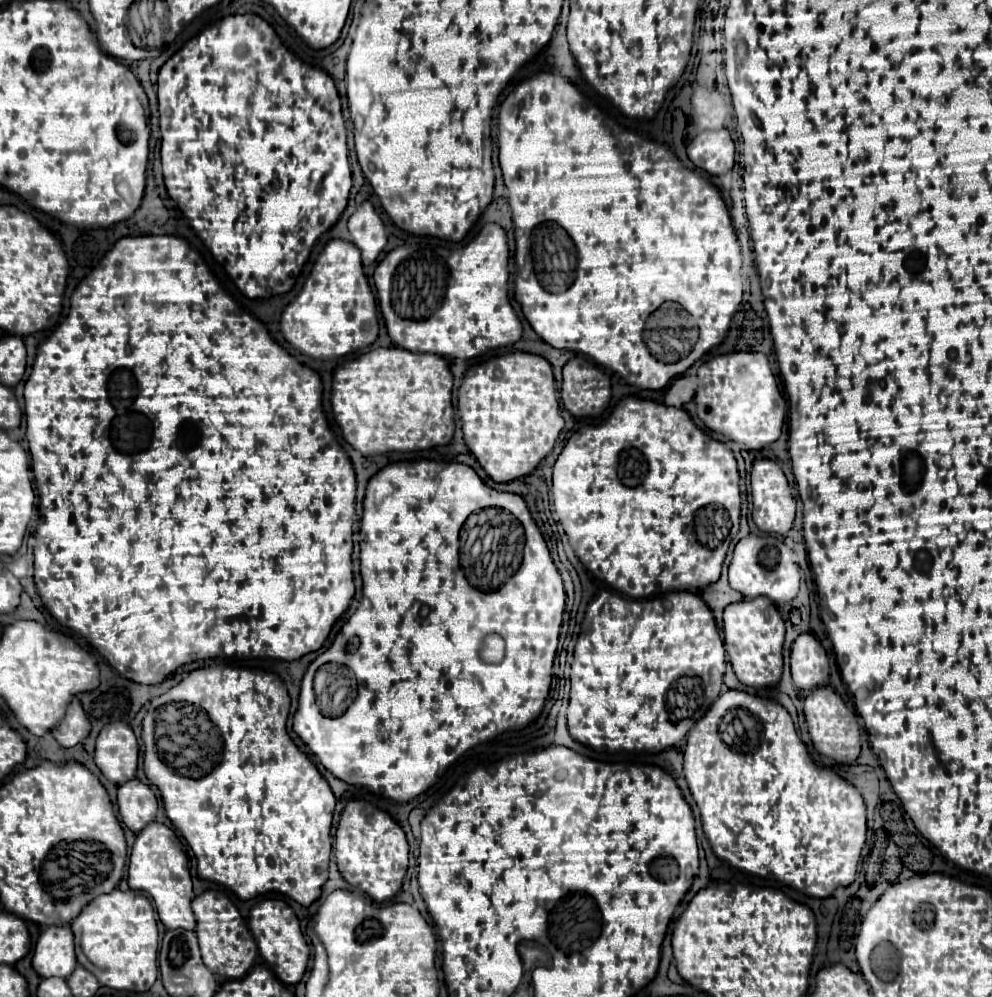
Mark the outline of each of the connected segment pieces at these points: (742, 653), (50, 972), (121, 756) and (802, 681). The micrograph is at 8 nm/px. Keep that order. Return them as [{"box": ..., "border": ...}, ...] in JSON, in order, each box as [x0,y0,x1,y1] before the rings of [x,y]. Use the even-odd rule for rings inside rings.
[{"box":[724,596,784,688],"border":[[[760,596],[726,606],[724,610],[724,646],[738,680],[752,688],[764,688],[780,682],[784,620],[770,598]]]},{"box":[32,924,76,978],"border":[[[70,924],[48,926],[40,932],[32,966],[40,978],[68,978],[76,968],[76,954],[74,954],[74,934]]]},{"box":[94,722,138,786],"border":[[[124,722],[106,724],[96,738],[94,762],[118,786],[132,780],[138,766],[138,742],[132,728]]]},{"box":[790,634,829,690],"border":[[[800,634],[792,644],[790,654],[792,680],[800,690],[812,690],[816,686],[828,684],[829,661],[826,650],[820,642],[810,634]]]}]

